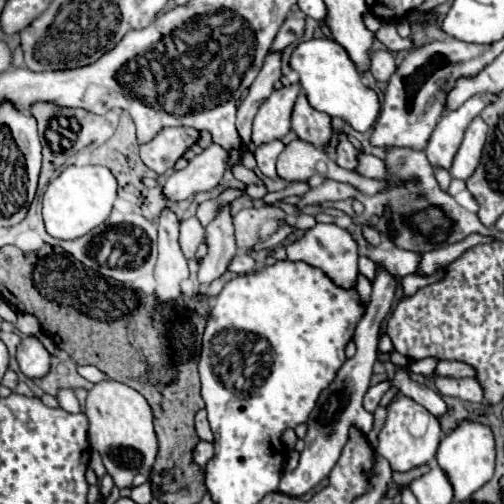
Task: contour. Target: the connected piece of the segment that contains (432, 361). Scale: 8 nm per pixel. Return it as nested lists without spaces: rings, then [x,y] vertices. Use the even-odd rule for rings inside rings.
[[[425,358],[419,361],[411,361],[408,364],[408,370],[412,370],[416,374],[421,374],[422,376],[430,376],[432,372],[434,372],[436,368],[436,364],[438,364],[439,360],[436,358]],[[430,372],[430,374],[428,374]]]

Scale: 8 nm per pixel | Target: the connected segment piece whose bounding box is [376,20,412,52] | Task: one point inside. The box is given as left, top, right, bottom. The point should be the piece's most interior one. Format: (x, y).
(387, 34)

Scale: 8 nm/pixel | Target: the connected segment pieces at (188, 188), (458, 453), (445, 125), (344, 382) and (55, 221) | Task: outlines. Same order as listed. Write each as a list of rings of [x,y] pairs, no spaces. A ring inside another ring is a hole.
[[[212,144],[202,154],[192,158],[184,170],[174,172],[162,186],[162,194],[170,202],[186,200],[198,192],[212,190],[222,180],[228,152]]]
[[[464,422],[452,434],[448,434],[442,440],[436,460],[438,460],[438,466],[444,470],[444,474],[448,476],[448,480],[454,488],[454,500],[456,502],[466,500],[472,492],[482,488],[492,478],[494,458],[496,458],[494,436],[492,436],[488,426],[482,426],[476,422]]]
[[[480,92],[474,94],[472,98],[468,98],[460,108],[456,110],[448,110],[436,130],[432,132],[430,144],[426,148],[426,156],[430,160],[430,164],[434,168],[450,168],[460,144],[462,144],[462,136],[468,128],[468,124],[492,102],[498,100],[498,94],[494,92]]]
[[[378,268],[378,274],[374,278],[374,290],[372,290],[372,300],[368,304],[366,314],[362,316],[362,320],[358,322],[358,328],[354,332],[354,342],[356,342],[356,354],[352,358],[348,358],[342,368],[336,372],[334,382],[324,390],[324,394],[320,394],[312,414],[308,416],[306,424],[308,424],[308,432],[304,438],[306,448],[300,454],[300,462],[298,468],[294,472],[286,472],[280,480],[280,488],[278,492],[292,496],[292,498],[300,498],[304,496],[308,490],[312,490],[314,486],[318,486],[334,468],[334,464],[338,462],[344,444],[348,442],[348,434],[350,428],[356,428],[364,434],[370,432],[372,428],[372,414],[364,410],[362,406],[362,398],[366,394],[366,388],[370,388],[370,378],[372,378],[372,366],[376,362],[376,354],[378,354],[378,334],[380,334],[380,324],[386,318],[394,294],[396,294],[396,282],[394,276],[390,272],[386,272],[384,268]]]
[[[68,166],[46,188],[42,202],[46,232],[58,240],[74,240],[100,226],[110,216],[116,188],[118,184],[106,166]]]

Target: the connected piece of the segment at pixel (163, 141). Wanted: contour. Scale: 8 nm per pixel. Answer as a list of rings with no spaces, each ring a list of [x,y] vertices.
[[[164,128],[154,140],[140,146],[140,158],[148,168],[168,170],[196,140],[194,128]]]

